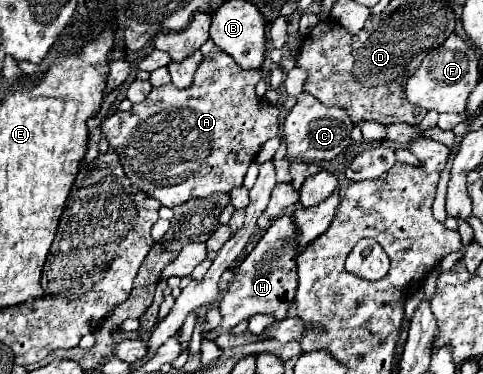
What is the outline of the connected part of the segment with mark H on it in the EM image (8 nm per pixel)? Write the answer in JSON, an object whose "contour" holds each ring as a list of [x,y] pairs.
{"contour":[[[289,214],[281,216],[271,224],[271,228],[263,234],[263,238],[257,242],[257,246],[245,256],[245,260],[237,268],[235,282],[225,292],[219,312],[223,316],[221,324],[209,334],[211,340],[217,336],[229,332],[233,326],[237,326],[243,318],[253,314],[267,314],[275,316],[277,320],[283,320],[295,300],[297,290],[297,228],[293,224],[293,218]]]}

